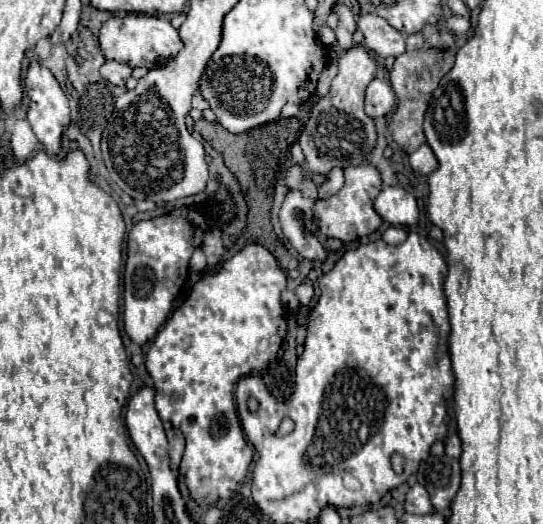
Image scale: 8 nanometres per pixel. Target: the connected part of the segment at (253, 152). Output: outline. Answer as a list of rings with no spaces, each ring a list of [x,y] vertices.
[[[205,119],[197,121],[193,131],[199,133],[205,141],[209,141],[213,145],[215,151],[219,151],[223,155],[223,161],[227,165],[227,169],[231,169],[231,173],[235,175],[235,179],[239,181],[241,189],[243,189],[243,195],[245,195],[245,201],[247,201],[247,207],[249,207],[249,213],[247,213],[247,227],[245,227],[245,237],[263,245],[265,249],[269,249],[275,259],[279,261],[279,265],[289,271],[289,269],[297,269],[297,259],[289,253],[289,249],[285,245],[281,245],[273,233],[273,227],[271,227],[271,219],[269,219],[269,209],[271,209],[271,199],[273,199],[273,189],[275,189],[275,181],[277,181],[277,173],[283,165],[283,161],[287,161],[287,153],[293,145],[293,141],[299,137],[299,129],[301,129],[301,123],[299,119],[277,119],[273,123],[267,123],[267,125],[261,125],[261,127],[255,127],[247,133],[229,133],[227,129],[223,129],[221,125],[217,123],[209,123]]]

